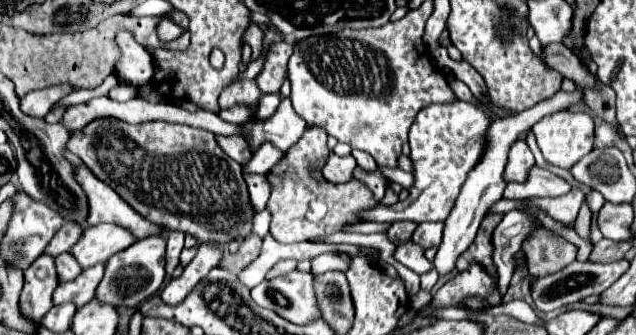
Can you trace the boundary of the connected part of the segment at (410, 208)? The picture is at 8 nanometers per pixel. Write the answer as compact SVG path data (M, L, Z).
M466 101L430 105L422 109L410 129L410 159L414 165L414 185L408 191L408 199L392 207L378 205L374 207L374 211L366 211L362 221L446 221L468 173L482 159L482 153L486 149L488 125L490 115L478 105Z

